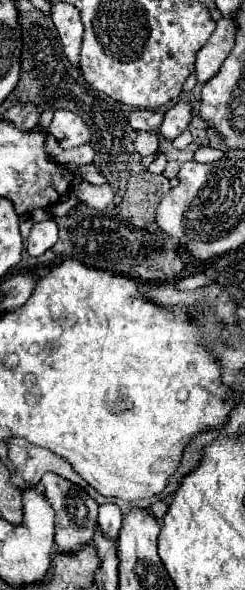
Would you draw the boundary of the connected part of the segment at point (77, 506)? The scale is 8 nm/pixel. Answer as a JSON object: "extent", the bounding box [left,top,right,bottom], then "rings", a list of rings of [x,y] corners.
{"extent":[40,472,98,552],"rings":[[[46,472],[46,476],[42,476],[40,480],[42,488],[44,488],[44,496],[48,498],[50,506],[56,512],[56,546],[60,552],[76,552],[78,548],[82,548],[82,544],[88,544],[92,540],[94,534],[94,526],[96,526],[96,518],[98,518],[98,504],[96,500],[78,484],[72,484],[70,480],[54,474],[54,472]]]}

